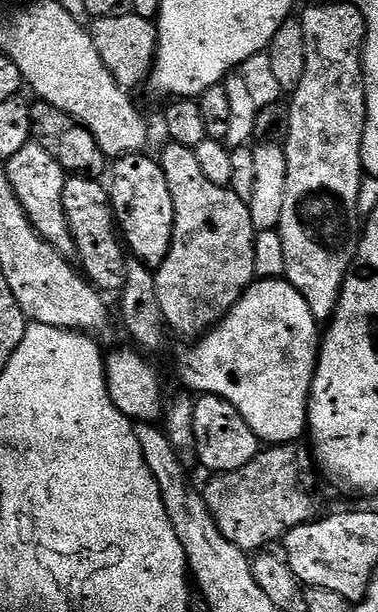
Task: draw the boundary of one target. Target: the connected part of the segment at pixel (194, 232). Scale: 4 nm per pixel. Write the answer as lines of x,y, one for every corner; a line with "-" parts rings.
173,141
166,143
160,154
157,154
159,167
165,172
165,180
169,180
169,192
173,192
173,216
175,217
175,227
173,228
173,244
169,248
169,256
165,256
165,260
154,271
155,283
157,284
157,300
161,304
161,312
165,316
168,327
172,331
175,330
179,334
184,334
187,340
195,340
207,333
215,327
226,314
232,310
237,304
237,300
241,300
243,291
256,281
255,269
253,268
253,244
255,243
256,229
251,219
251,207
248,203
242,202
232,190
225,186
213,184
205,176
205,172
201,172
201,167
197,161
194,149
185,144
177,144

